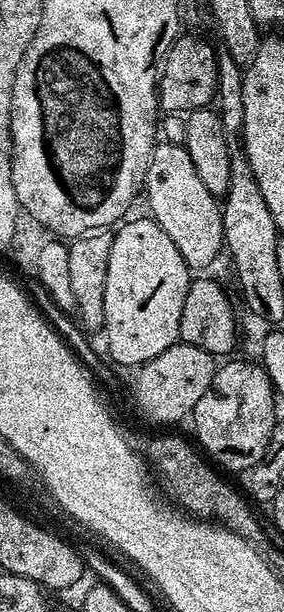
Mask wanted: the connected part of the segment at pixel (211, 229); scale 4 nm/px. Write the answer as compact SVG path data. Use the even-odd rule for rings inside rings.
M160 141L151 151L145 179L145 198L146 194L150 217L163 229L165 236L173 240L188 268L195 272L206 271L203 269L213 265L219 253L224 253L220 199L205 188L184 145L174 146Z

